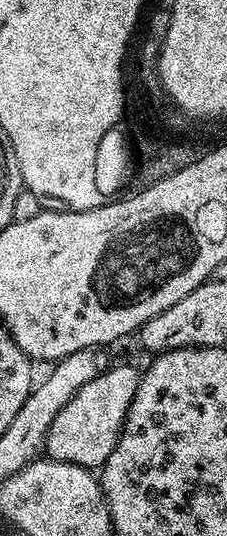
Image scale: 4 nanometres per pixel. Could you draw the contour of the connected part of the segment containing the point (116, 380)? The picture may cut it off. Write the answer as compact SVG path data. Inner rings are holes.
M129 364L106 367L91 382L87 382L55 414L51 430L47 430L44 451L50 460L62 460L78 464L90 470L100 469L107 462L111 450L115 450L121 427L125 424L127 410L135 398L139 372Z

